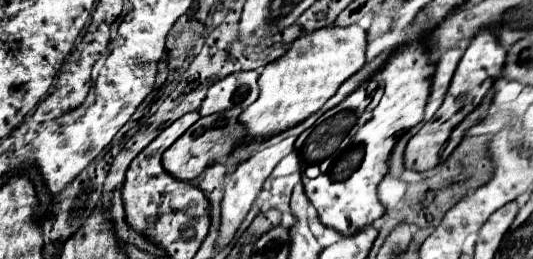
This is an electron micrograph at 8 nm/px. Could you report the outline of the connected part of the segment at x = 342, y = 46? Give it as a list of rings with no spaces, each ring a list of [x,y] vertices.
[[[358,25],[324,27],[312,35],[304,35],[304,39],[296,39],[284,59],[264,67],[264,73],[258,79],[260,97],[238,117],[238,121],[244,123],[244,137],[226,157],[226,163],[238,167],[250,159],[266,141],[304,123],[310,115],[314,115],[346,79],[362,69],[366,63],[366,37],[366,31]]]

